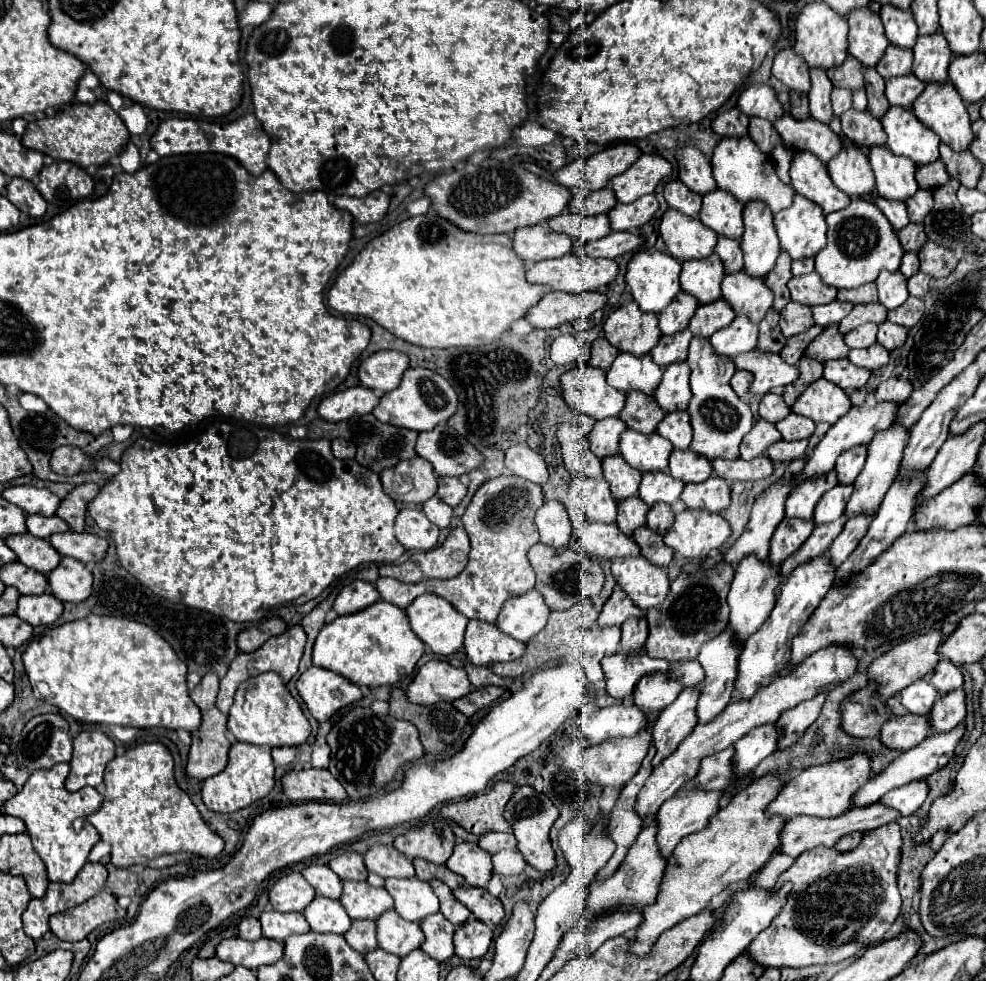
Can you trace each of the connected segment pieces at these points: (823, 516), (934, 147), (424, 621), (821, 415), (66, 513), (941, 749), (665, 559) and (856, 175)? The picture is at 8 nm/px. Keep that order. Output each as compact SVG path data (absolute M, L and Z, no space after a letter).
M837 484L829 492L825 492L825 496L819 500L815 514L813 514L815 522L825 524L825 522L837 520L845 512L845 504L851 492L853 492L853 484Z
M889 108L881 118L887 132L887 146L893 154L907 156L915 164L929 164L939 158L939 136L925 128L907 108Z
M421 594L407 608L413 632L441 656L453 654L463 646L467 618L457 612L445 598Z
M821 378L809 384L809 388L793 404L793 412L811 418L813 422L835 424L845 412L851 410L849 396L833 382Z
M81 484L75 486L59 504L57 516L67 522L67 526L73 532L83 532L85 526L85 514L87 514L87 502L93 500L99 494L97 484Z
M957 726L953 728L953 732L945 732L945 734L933 734L933 736L927 736L921 744L905 750L901 756L897 756L883 772L875 774L873 778L869 778L865 782L865 786L861 786L861 790L857 790L857 796L853 798L853 808L863 808L863 806L869 806L873 802L879 802L881 796L885 796L889 790L893 788L899 788L903 784L909 784L913 780L923 780L927 778L929 774L933 774L935 770L947 766L947 762L951 760L953 756L953 750L957 746L957 742L961 740L961 736L965 734L965 726Z
M643 526L637 532L633 532L633 540L639 544L641 554L649 562L659 564L659 566L667 566L673 560L673 550L669 546L665 546L663 536L653 532L653 530L649 530L647 526Z
M855 144L845 146L837 154L837 158L829 160L827 168L835 186L843 190L849 198L867 196L875 188L875 176L873 176L869 158Z

